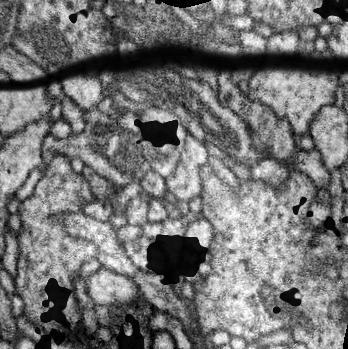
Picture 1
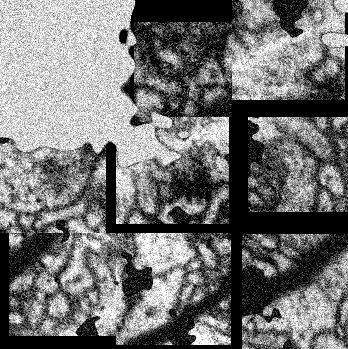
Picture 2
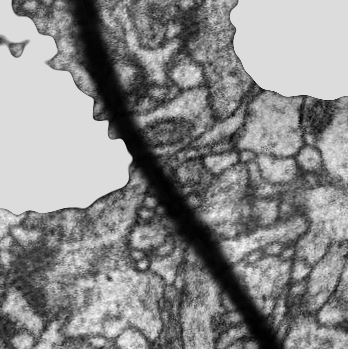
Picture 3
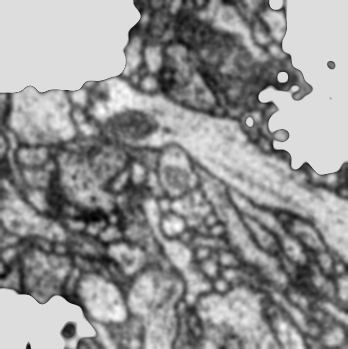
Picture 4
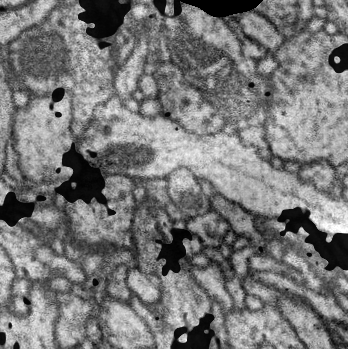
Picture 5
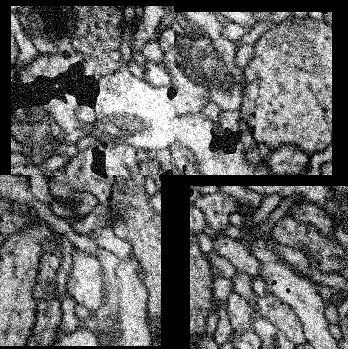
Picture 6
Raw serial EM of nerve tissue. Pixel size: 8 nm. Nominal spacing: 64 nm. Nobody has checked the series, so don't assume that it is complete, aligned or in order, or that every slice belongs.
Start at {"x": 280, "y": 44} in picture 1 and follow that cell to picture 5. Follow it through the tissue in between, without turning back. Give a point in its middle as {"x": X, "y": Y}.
{"x": 256, "y": 27}

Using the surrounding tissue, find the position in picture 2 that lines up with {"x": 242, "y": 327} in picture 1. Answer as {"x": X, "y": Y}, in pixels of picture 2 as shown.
{"x": 27, "y": 204}

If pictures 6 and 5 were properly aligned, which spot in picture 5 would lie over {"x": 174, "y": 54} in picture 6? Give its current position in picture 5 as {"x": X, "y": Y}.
{"x": 189, "y": 74}

